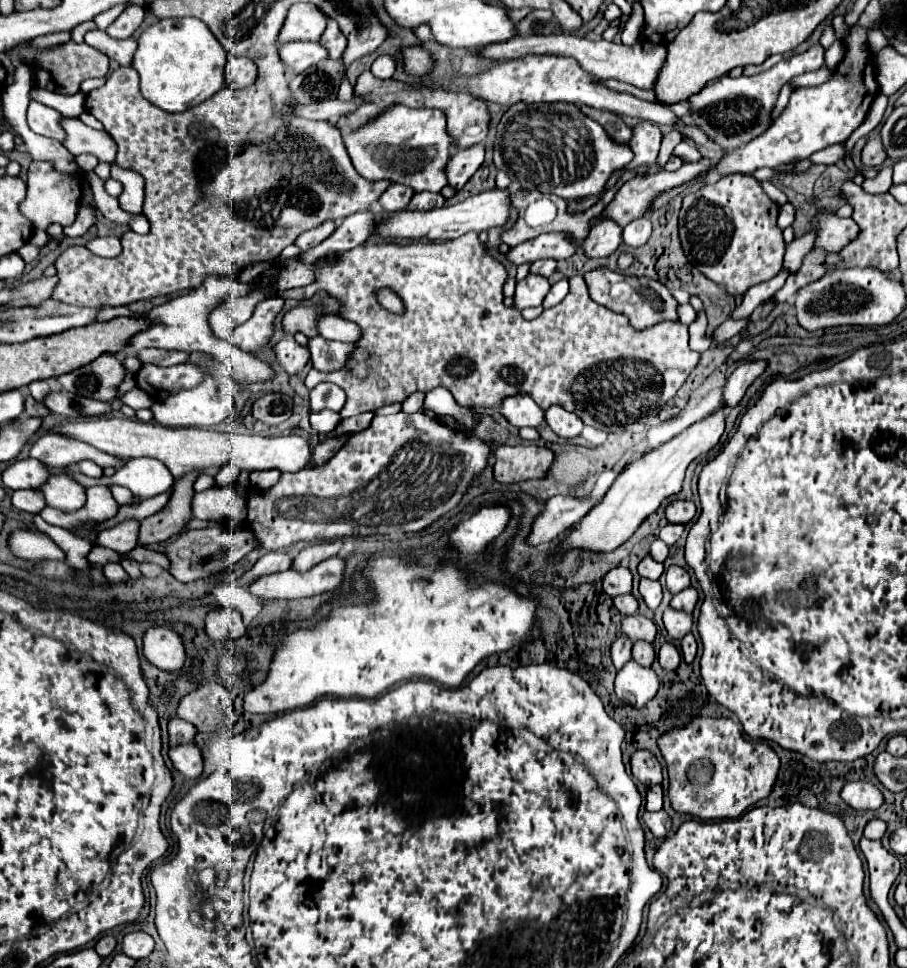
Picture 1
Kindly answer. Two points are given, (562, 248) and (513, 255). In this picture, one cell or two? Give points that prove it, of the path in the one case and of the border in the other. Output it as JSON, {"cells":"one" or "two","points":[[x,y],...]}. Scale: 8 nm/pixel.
{"cells":"one","points":[[560,250],[523,249]]}

